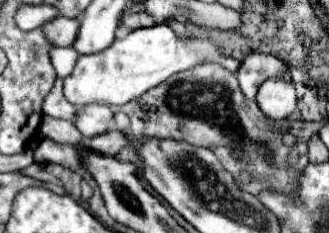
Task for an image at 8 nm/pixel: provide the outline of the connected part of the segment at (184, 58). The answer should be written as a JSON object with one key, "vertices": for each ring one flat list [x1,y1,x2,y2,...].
{"vertices":[[163,23,147,29,135,29,129,31,125,37,119,37,113,41,111,47,105,51,93,53,93,55,79,55,77,65,69,77,63,81,63,95,73,105,125,105,133,99,139,99,149,89,163,83,173,73,191,69,197,63,213,61,223,67,227,67,231,73,237,73,239,61,233,57,225,57,217,51,217,47,211,41,181,41,175,37,173,29]]}

